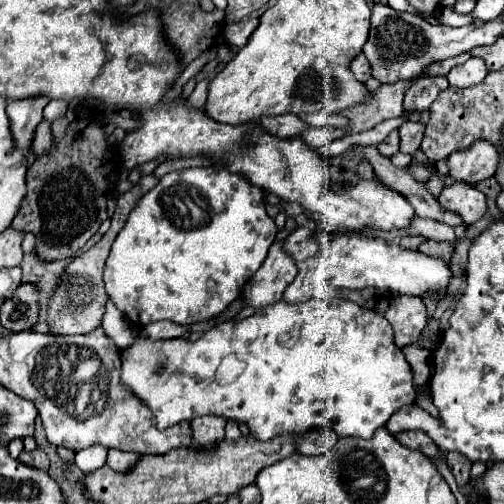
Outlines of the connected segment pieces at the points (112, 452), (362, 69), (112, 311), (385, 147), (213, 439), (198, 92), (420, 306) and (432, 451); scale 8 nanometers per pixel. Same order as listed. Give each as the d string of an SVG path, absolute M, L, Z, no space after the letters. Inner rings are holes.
M109 449L109 457L107 457L107 465L117 471L117 473L123 473L123 471L129 471L133 469L133 465L141 459L141 453L137 453L137 457L131 457L131 453L127 451L119 451L119 449Z
M363 53L357 55L357 59L353 59L351 69L353 69L353 73L355 73L355 77L359 81L367 81L371 77L371 65L369 65L369 61L367 61L367 57Z
M107 297L107 311L105 311L105 317L103 317L103 327L105 327L105 333L109 333L111 339L115 339L117 347L123 349L123 347L129 347L129 343L135 341L135 329L131 327L131 323L125 319L125 315L115 307L115 303L111 301L111 297Z
M397 129L391 131L391 135L389 135L385 141L381 141L381 143L377 145L377 149L379 149L381 155L385 155L385 157L395 155L395 153L399 151L399 133L397 133Z
M203 415L191 421L193 427L193 447L209 447L225 437L227 419L221 415Z
M207 78L196 84L194 91L189 96L189 105L191 107L200 109L204 106L208 96L208 85L211 80L211 78Z
M381 295L381 313L393 325L395 343L401 349L415 343L427 325L427 307L415 295Z
M413 429L413 431L401 431L401 433L397 433L395 437L397 437L397 441L399 441L401 445L405 445L405 447L409 447L409 449L417 449L417 451L425 453L425 455L431 457L431 459L439 453L437 445L435 445L423 431L417 431L417 429Z

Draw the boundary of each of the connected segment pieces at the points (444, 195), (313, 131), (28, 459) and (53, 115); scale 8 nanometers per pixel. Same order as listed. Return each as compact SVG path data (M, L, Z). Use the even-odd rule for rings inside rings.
M463 181L443 187L439 199L445 209L457 211L465 219L465 225L473 225L487 211L487 197L475 185Z
M311 127L311 129L303 131L301 139L307 145L311 145L313 149L319 149L319 147L331 143L333 139L339 139L339 137L345 137L345 135L349 135L349 133L343 131L343 129L333 129L333 127L319 127L317 129L317 127Z
M33 449L33 451L25 451L19 455L19 461L27 463L27 465L33 465L33 467L39 467L39 469L47 469L49 467L49 457L45 455L43 449Z
M49 101L45 111L43 111L43 117L45 117L45 121L55 123L55 119L63 117L65 113L67 113L67 103L65 101Z

